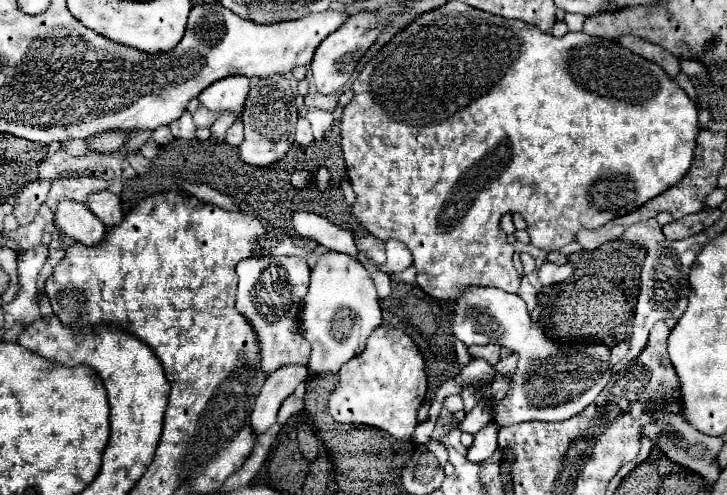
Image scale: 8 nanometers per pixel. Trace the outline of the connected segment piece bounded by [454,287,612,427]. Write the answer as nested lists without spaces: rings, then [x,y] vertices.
[[[474,287],[464,293],[456,301],[454,311],[454,335],[466,345],[488,345],[496,343],[500,347],[510,349],[514,355],[518,355],[518,369],[512,375],[512,389],[508,395],[494,406],[494,419],[501,426],[522,423],[522,421],[566,421],[574,415],[578,415],[582,409],[586,409],[596,395],[606,387],[606,383],[612,377],[610,367],[610,347],[604,343],[590,343],[590,341],[578,341],[578,339],[554,339],[546,333],[544,325],[540,321],[534,321],[530,313],[526,311],[524,301],[518,295],[494,289],[494,287]]]

